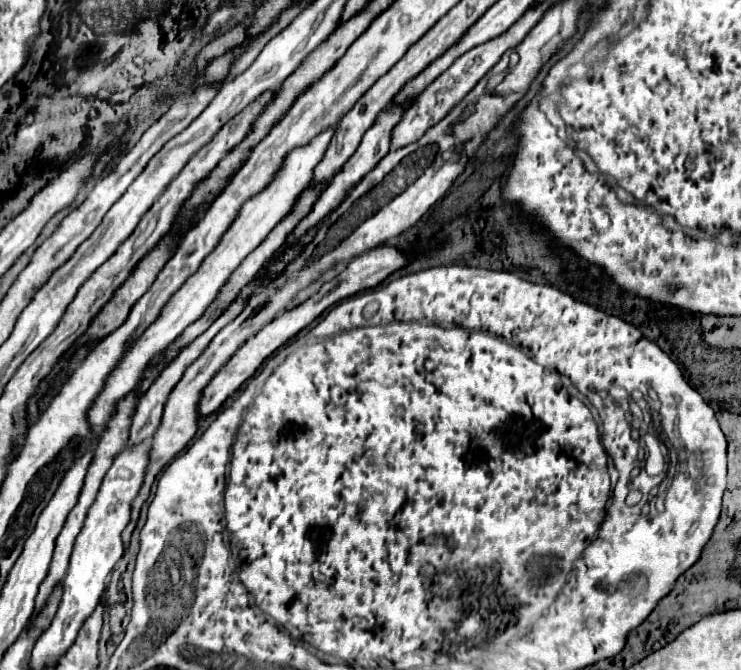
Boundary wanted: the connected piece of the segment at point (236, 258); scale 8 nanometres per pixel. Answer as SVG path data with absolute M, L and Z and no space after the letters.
M328 129L322 135L318 135L308 147L298 147L296 151L292 151L286 157L284 167L276 173L274 181L264 191L260 191L256 197L252 197L250 201L246 201L242 205L236 221L226 231L220 245L204 259L200 269L172 295L172 299L162 309L156 323L152 323L148 327L148 331L144 331L144 335L126 351L122 363L116 367L116 371L112 371L112 375L106 381L104 391L100 393L100 397L96 399L94 407L88 413L88 421L92 423L92 431L96 431L96 437L100 435L100 431L104 431L104 423L108 423L108 415L112 415L112 411L114 411L112 407L116 407L118 399L122 399L128 391L132 391L132 387L138 385L148 361L154 355L158 355L160 351L164 351L168 347L168 343L172 343L184 331L184 327L192 325L196 319L202 317L202 313L216 299L218 291L224 287L224 283L234 273L234 269L246 259L246 255L250 251L254 251L266 239L266 235L274 229L274 225L278 225L288 215L288 211L292 209L292 205L296 201L296 195L300 195L304 191L304 187L308 185L308 181L312 179L312 171L314 171L316 163L322 159L332 135L334 135L334 129Z

